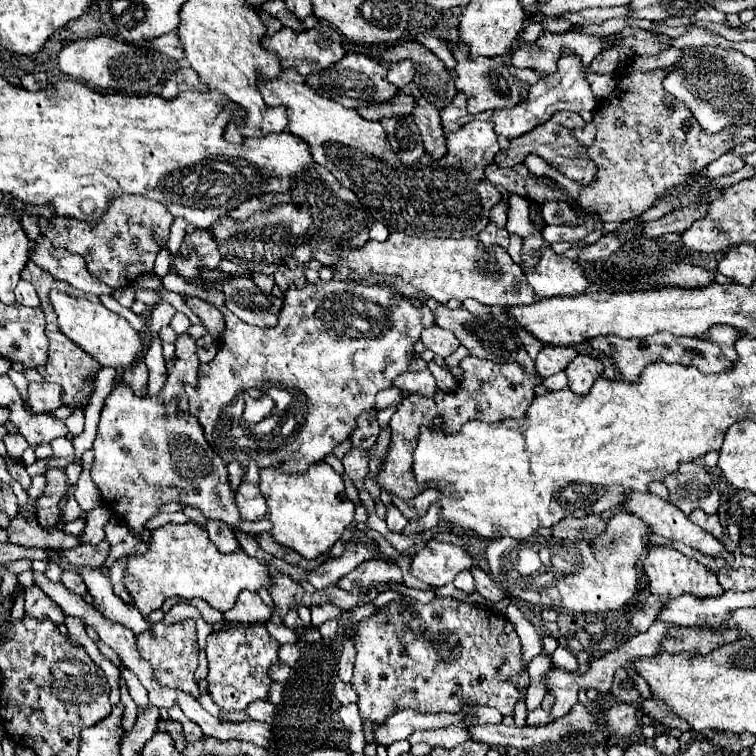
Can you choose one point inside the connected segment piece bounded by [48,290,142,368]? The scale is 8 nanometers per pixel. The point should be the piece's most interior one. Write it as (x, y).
(110, 340)

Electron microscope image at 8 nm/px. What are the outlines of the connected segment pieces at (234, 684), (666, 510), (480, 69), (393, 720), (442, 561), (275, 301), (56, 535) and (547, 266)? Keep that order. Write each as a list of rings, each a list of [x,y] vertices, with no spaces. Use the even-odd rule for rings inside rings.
[[[228,624],[228,628],[214,630],[206,640],[206,654],[208,654],[208,692],[212,700],[220,706],[220,710],[244,710],[254,700],[266,700],[268,688],[272,684],[270,666],[278,664],[278,650],[280,644],[270,636],[264,624]]]
[[[628,492],[626,510],[632,512],[632,514],[636,514],[636,516],[640,516],[640,518],[644,518],[650,524],[652,532],[658,534],[658,536],[662,536],[662,538],[666,538],[668,542],[682,542],[682,544],[686,544],[686,546],[690,546],[690,548],[694,548],[694,550],[698,550],[698,552],[702,552],[706,556],[712,556],[712,558],[718,558],[718,556],[728,554],[728,550],[724,548],[724,544],[720,540],[716,540],[714,536],[710,536],[708,532],[704,532],[700,526],[692,524],[690,518],[680,508],[676,508],[674,504],[662,500],[662,498],[654,496],[654,494]]]
[[[462,42],[454,44],[452,56],[456,60],[456,66],[450,70],[450,74],[454,78],[456,90],[460,90],[468,96],[468,114],[474,116],[474,114],[480,114],[486,110],[510,108],[520,102],[520,90],[504,62],[500,62],[498,58],[482,58],[482,64],[478,64],[474,58],[470,58],[468,46],[464,46]]]
[[[404,708],[384,720],[384,724],[374,728],[374,740],[382,746],[390,746],[392,742],[406,740],[414,730],[428,730],[428,728],[446,728],[460,720],[460,714],[420,714]]]
[[[430,540],[414,556],[410,572],[430,586],[444,586],[448,582],[454,582],[460,572],[472,570],[474,566],[476,564],[472,556],[464,548]]]
[[[230,276],[222,282],[222,292],[226,296],[226,308],[240,320],[258,328],[276,326],[284,300],[274,294],[264,294],[252,278]]]
[[[22,512],[10,522],[8,534],[12,544],[28,548],[76,548],[82,544],[78,534],[66,534],[60,528],[40,528],[36,514],[24,516]]]
[[[550,248],[540,250],[536,266],[522,266],[528,284],[540,298],[556,294],[580,294],[590,286],[578,262],[554,254]]]

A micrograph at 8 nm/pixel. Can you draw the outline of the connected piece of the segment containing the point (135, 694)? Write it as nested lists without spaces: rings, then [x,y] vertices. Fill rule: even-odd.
[[[125,666],[120,668],[121,678],[125,680],[130,696],[137,706],[148,708],[147,690],[142,686],[135,674]]]

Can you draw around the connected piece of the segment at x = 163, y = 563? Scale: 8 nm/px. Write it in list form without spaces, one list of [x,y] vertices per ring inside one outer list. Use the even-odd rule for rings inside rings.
[[[170,522],[162,528],[156,528],[150,538],[150,548],[144,554],[128,556],[124,582],[142,616],[158,610],[164,600],[172,596],[182,596],[188,600],[202,598],[214,610],[226,612],[236,604],[236,598],[242,590],[256,592],[260,588],[272,588],[272,576],[264,562],[250,558],[242,550],[222,554],[208,538],[208,532],[196,522]]]

